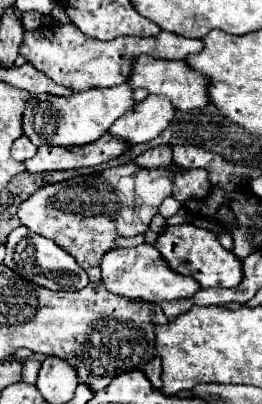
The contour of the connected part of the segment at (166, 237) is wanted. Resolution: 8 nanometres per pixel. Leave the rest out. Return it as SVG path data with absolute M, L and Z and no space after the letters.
M191 224L167 226L159 234L155 246L175 272L193 276L201 284L201 288L235 288L241 280L241 272L243 272L241 260L233 252L225 250L209 230L195 228Z

